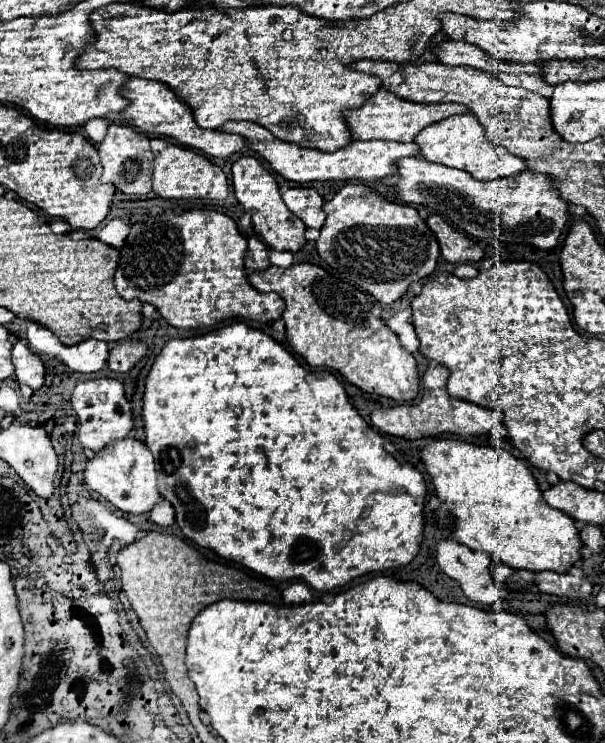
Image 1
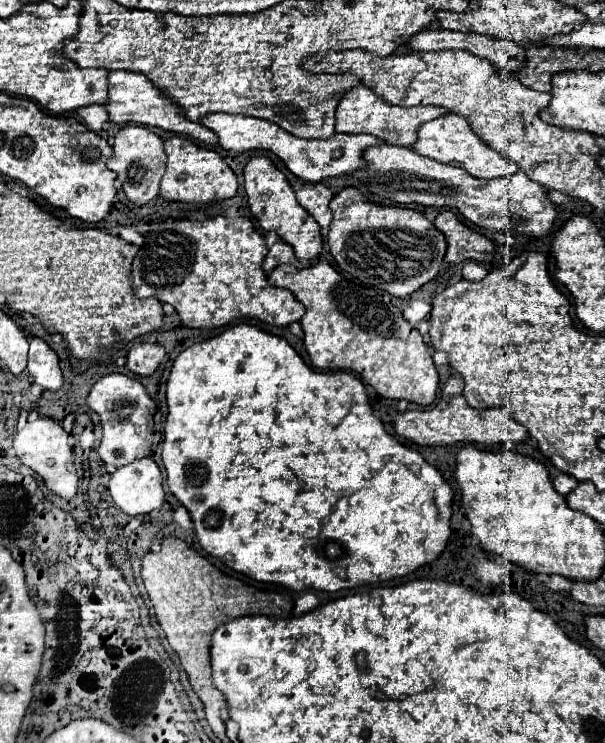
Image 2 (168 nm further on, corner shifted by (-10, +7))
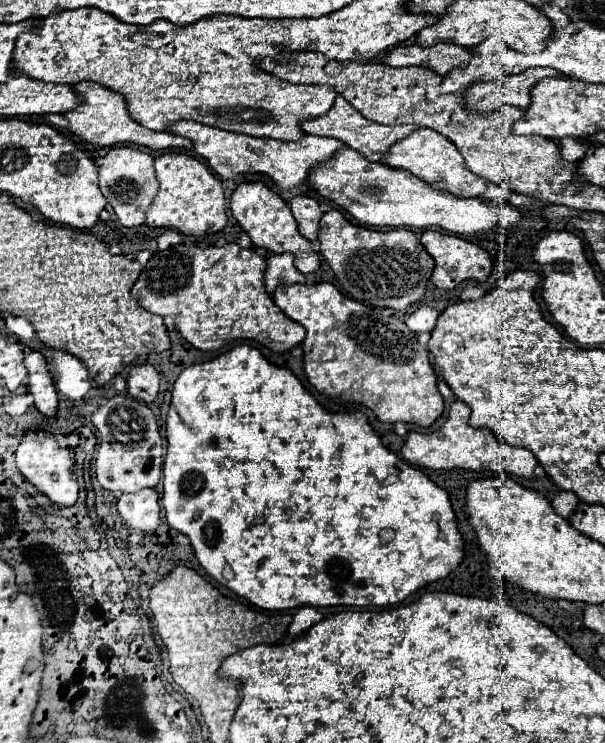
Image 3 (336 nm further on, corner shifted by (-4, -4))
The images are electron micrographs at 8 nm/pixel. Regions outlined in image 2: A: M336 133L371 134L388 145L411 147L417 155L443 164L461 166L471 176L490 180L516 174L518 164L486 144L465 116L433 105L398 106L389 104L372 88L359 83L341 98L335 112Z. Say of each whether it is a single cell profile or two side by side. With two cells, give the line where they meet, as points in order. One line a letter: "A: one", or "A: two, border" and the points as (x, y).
A: two, border (449, 113), (426, 121), (417, 130), (417, 137), (411, 147)

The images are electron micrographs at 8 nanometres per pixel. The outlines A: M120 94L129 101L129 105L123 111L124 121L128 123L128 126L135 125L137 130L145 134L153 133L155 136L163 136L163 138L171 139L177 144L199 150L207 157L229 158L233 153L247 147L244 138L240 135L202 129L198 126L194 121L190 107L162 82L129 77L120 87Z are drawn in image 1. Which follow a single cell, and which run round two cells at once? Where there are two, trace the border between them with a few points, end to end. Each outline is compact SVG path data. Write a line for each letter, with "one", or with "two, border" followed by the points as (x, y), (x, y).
A: one

